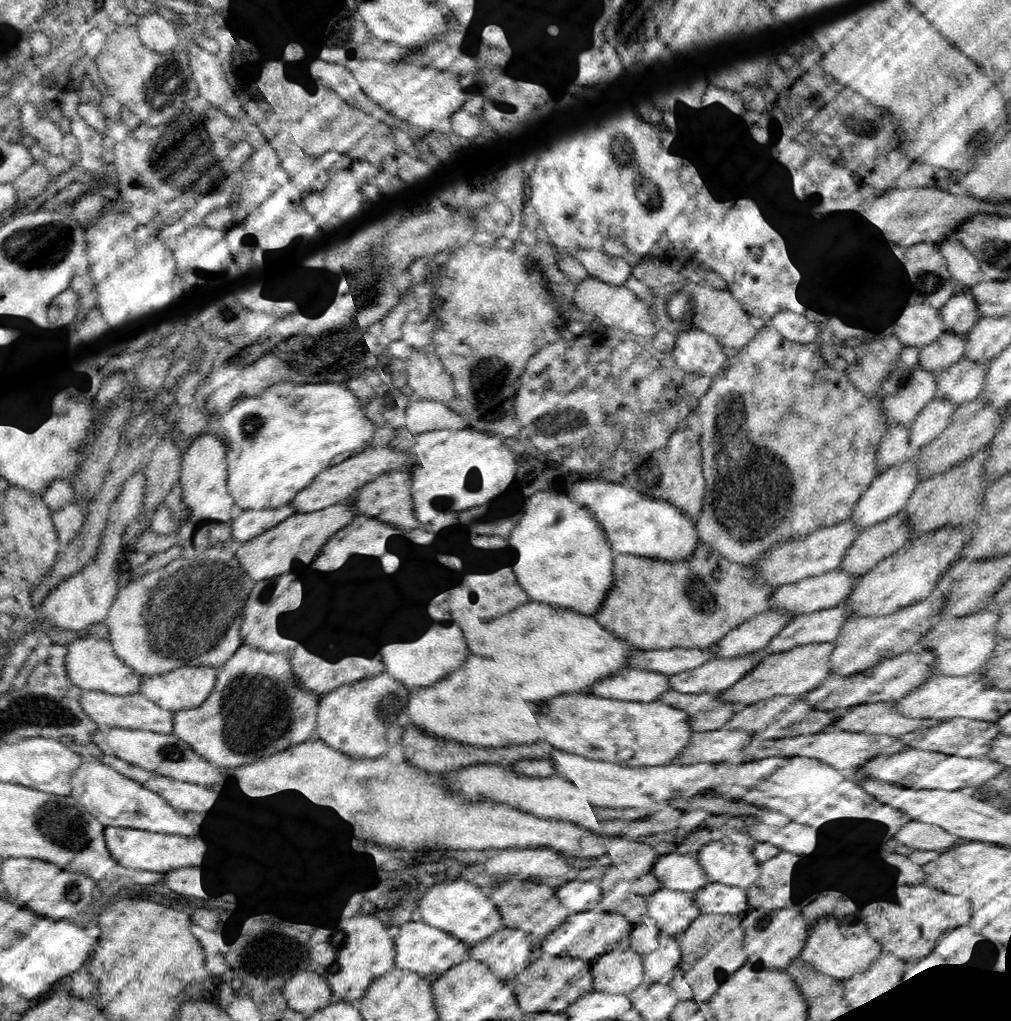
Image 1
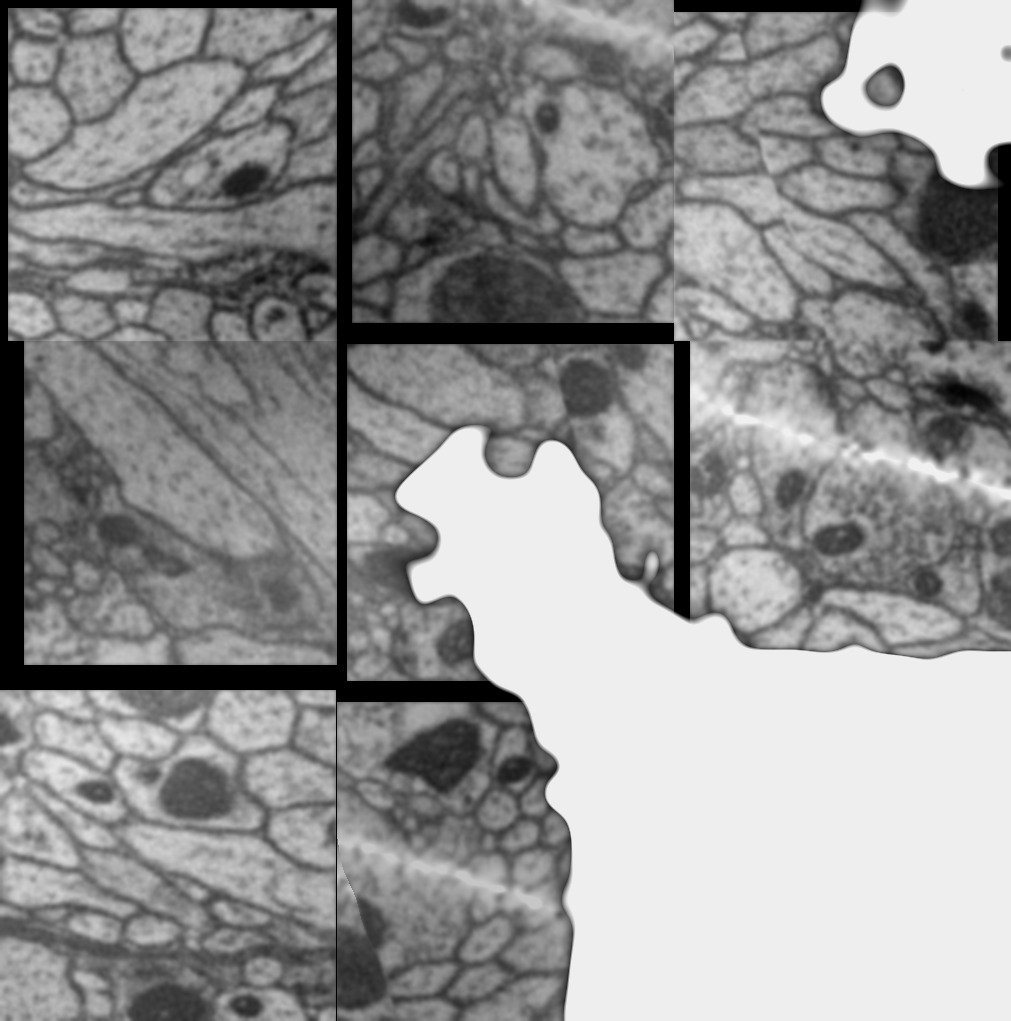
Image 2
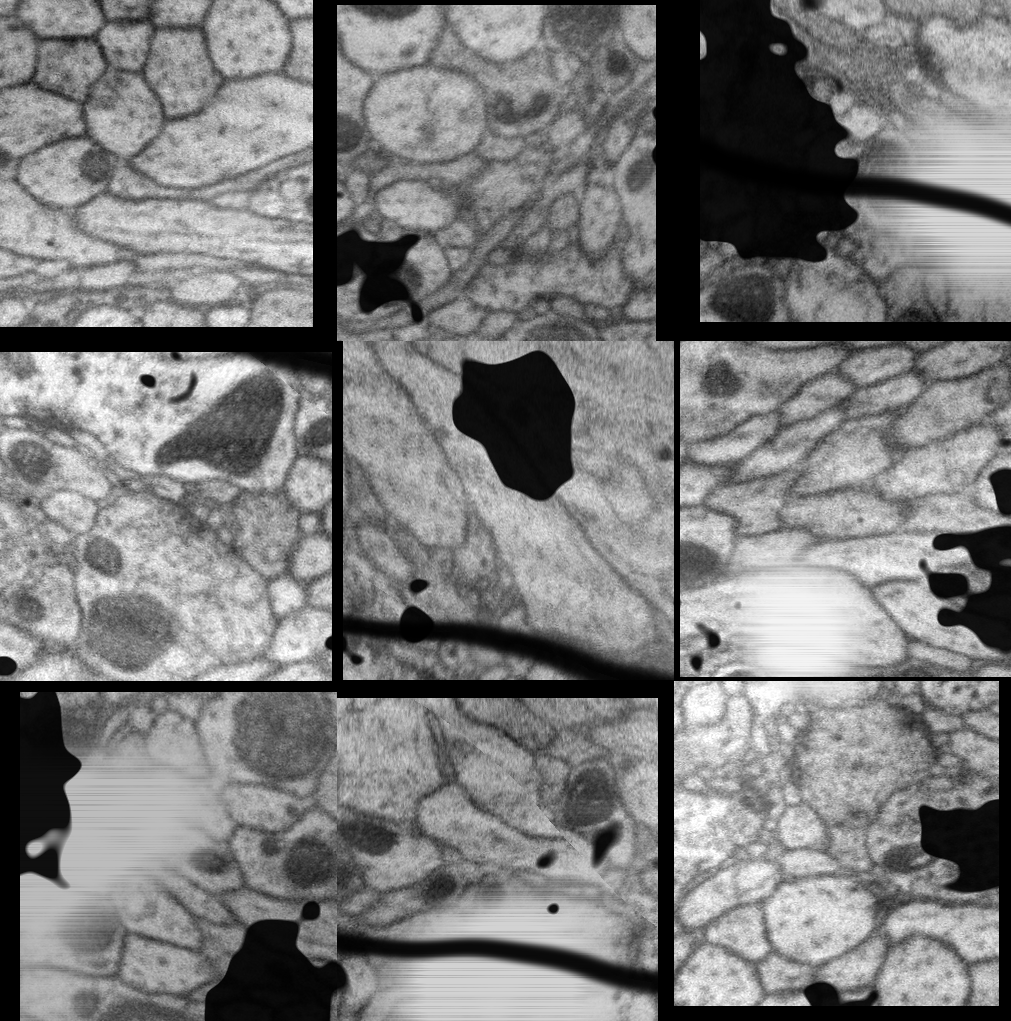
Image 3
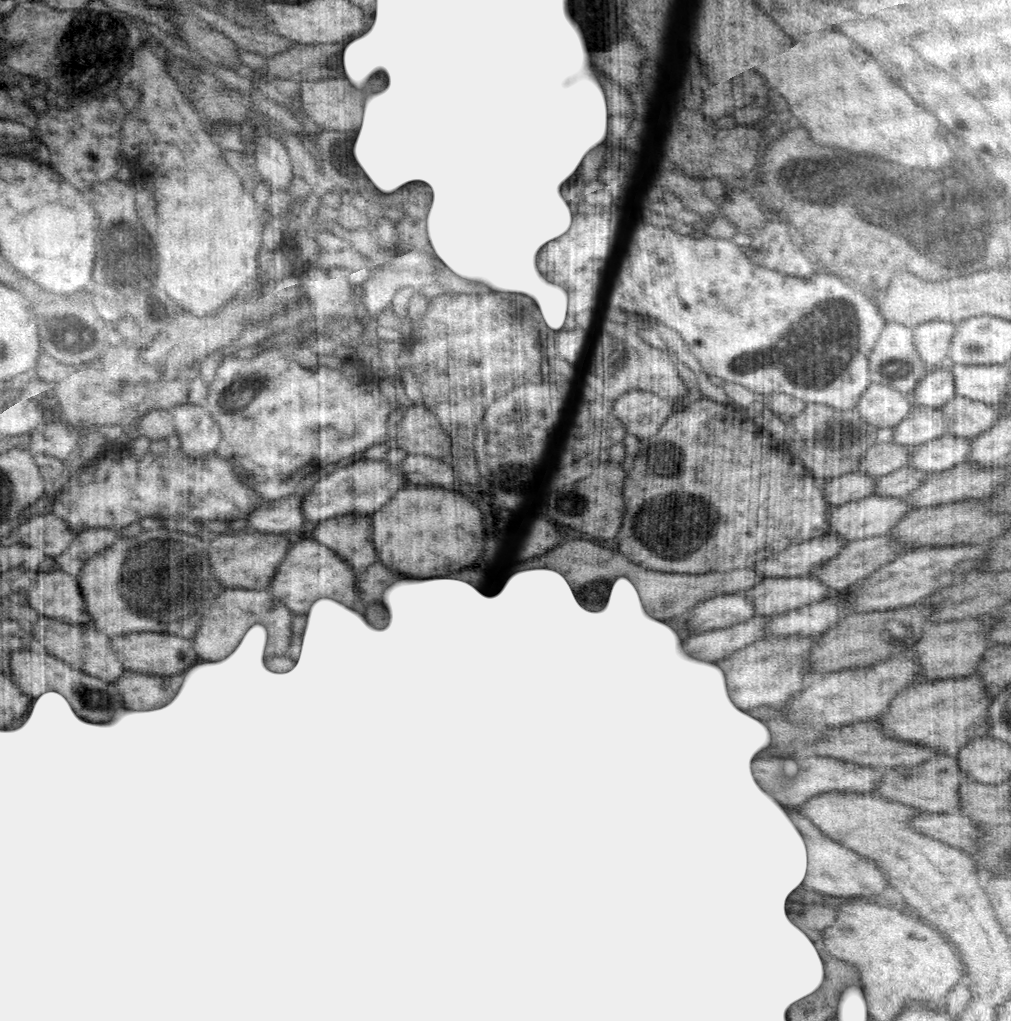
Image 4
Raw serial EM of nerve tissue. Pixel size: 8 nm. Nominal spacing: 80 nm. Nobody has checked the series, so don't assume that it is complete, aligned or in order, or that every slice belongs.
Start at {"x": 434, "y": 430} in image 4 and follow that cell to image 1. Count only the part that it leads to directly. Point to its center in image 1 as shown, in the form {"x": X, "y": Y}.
{"x": 427, "y": 377}

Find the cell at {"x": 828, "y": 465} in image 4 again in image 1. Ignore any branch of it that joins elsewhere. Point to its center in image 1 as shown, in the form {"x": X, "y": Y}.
{"x": 881, "y": 359}

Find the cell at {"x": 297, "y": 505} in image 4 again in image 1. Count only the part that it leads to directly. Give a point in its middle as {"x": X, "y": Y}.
{"x": 248, "y": 525}

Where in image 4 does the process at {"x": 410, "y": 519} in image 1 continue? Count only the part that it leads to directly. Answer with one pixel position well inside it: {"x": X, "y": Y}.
{"x": 351, "y": 536}

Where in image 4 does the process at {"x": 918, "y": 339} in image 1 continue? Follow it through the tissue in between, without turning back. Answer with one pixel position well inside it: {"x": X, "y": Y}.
{"x": 884, "y": 408}

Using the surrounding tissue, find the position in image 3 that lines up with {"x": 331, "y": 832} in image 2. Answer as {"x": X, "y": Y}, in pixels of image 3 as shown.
{"x": 81, "y": 166}

